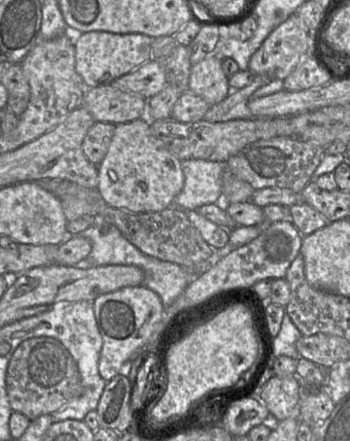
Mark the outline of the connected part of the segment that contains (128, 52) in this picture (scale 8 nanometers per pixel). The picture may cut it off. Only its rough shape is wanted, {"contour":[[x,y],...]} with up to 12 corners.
{"contour":[[70,30],[89,87],[152,58],[141,33]]}

